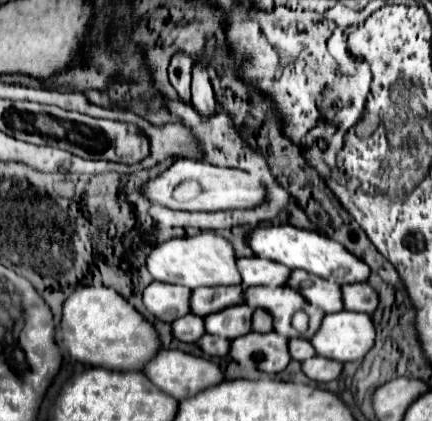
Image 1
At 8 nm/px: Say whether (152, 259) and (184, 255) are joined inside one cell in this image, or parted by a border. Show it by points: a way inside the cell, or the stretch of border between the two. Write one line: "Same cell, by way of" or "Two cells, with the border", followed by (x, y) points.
Same cell, by way of (168, 252)

